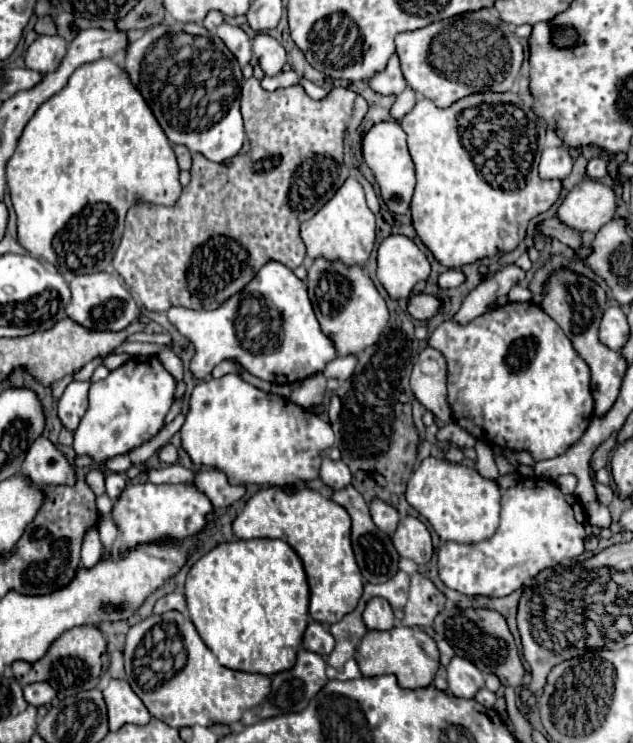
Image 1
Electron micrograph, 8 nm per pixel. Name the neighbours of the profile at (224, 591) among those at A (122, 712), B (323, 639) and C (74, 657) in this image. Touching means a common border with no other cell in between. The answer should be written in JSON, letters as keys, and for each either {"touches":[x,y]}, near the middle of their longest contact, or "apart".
{"A":"apart","B":{"touches":[304,632]},"C":"apart"}

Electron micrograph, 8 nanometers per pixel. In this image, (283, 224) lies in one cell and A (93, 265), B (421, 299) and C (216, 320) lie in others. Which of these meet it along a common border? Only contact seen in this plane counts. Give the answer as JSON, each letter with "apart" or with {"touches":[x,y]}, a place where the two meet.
{"A":{"touches":[129,209]},"B":"apart","C":{"touches":[232,294]}}

